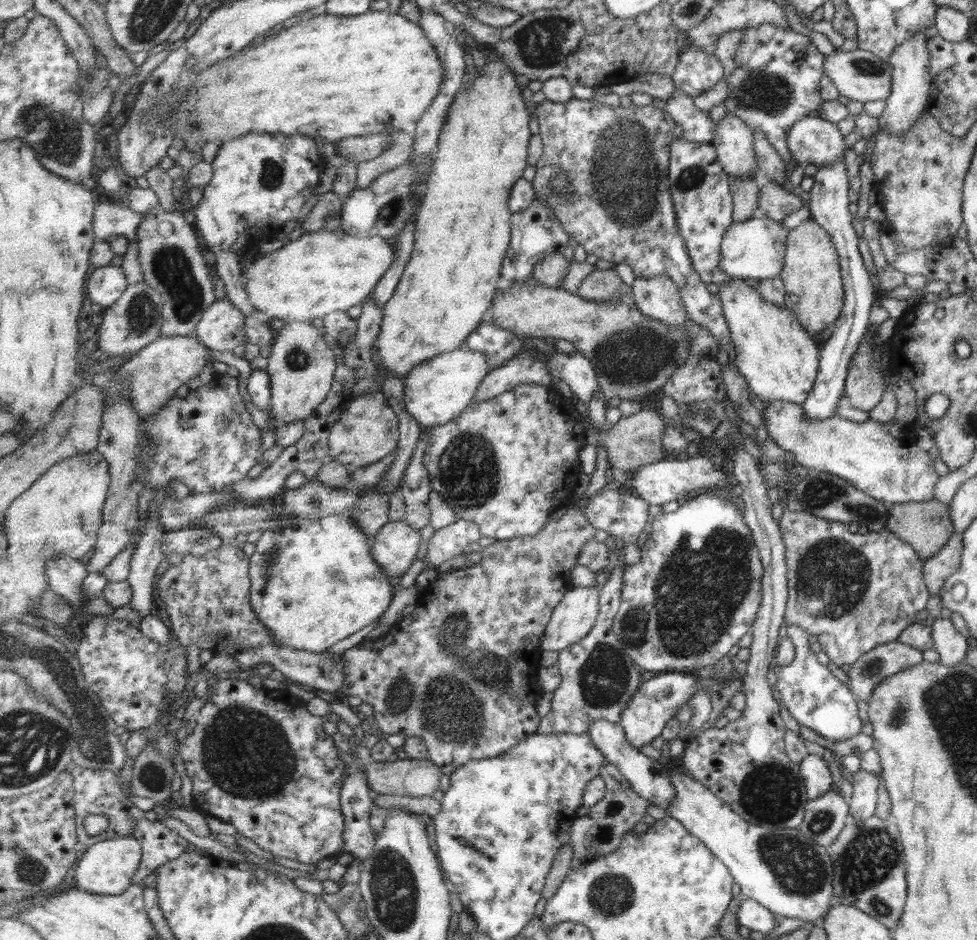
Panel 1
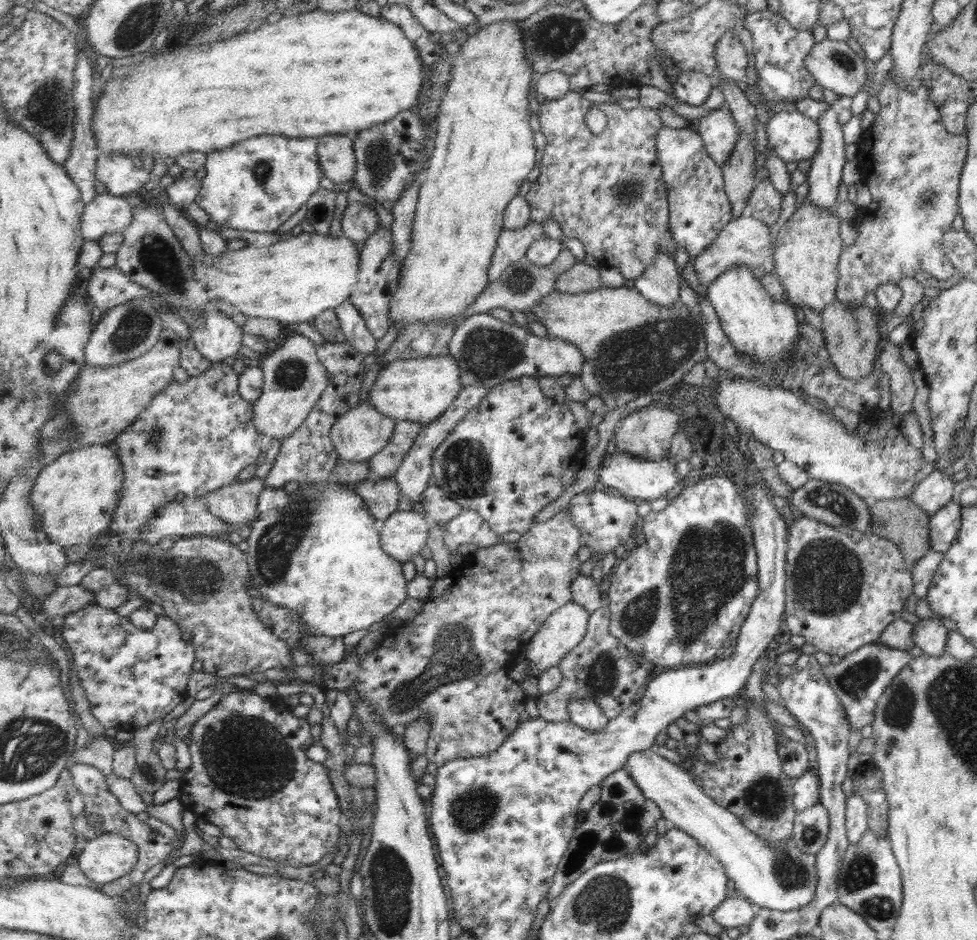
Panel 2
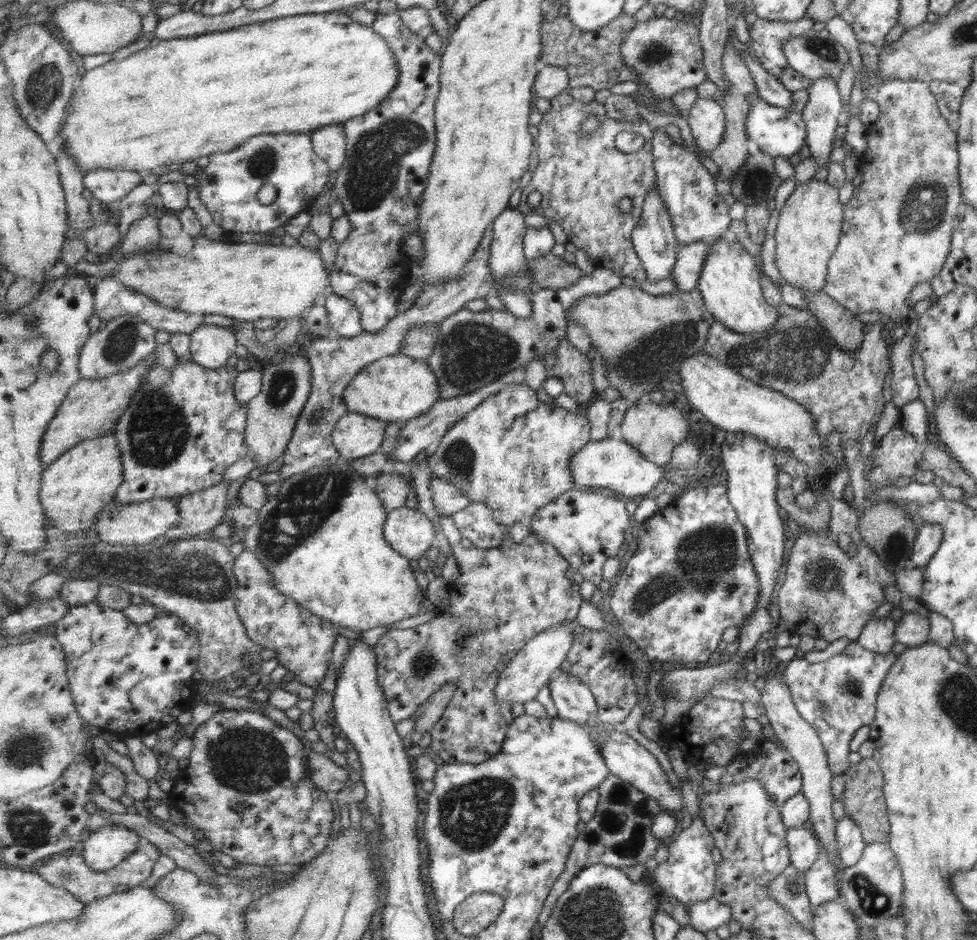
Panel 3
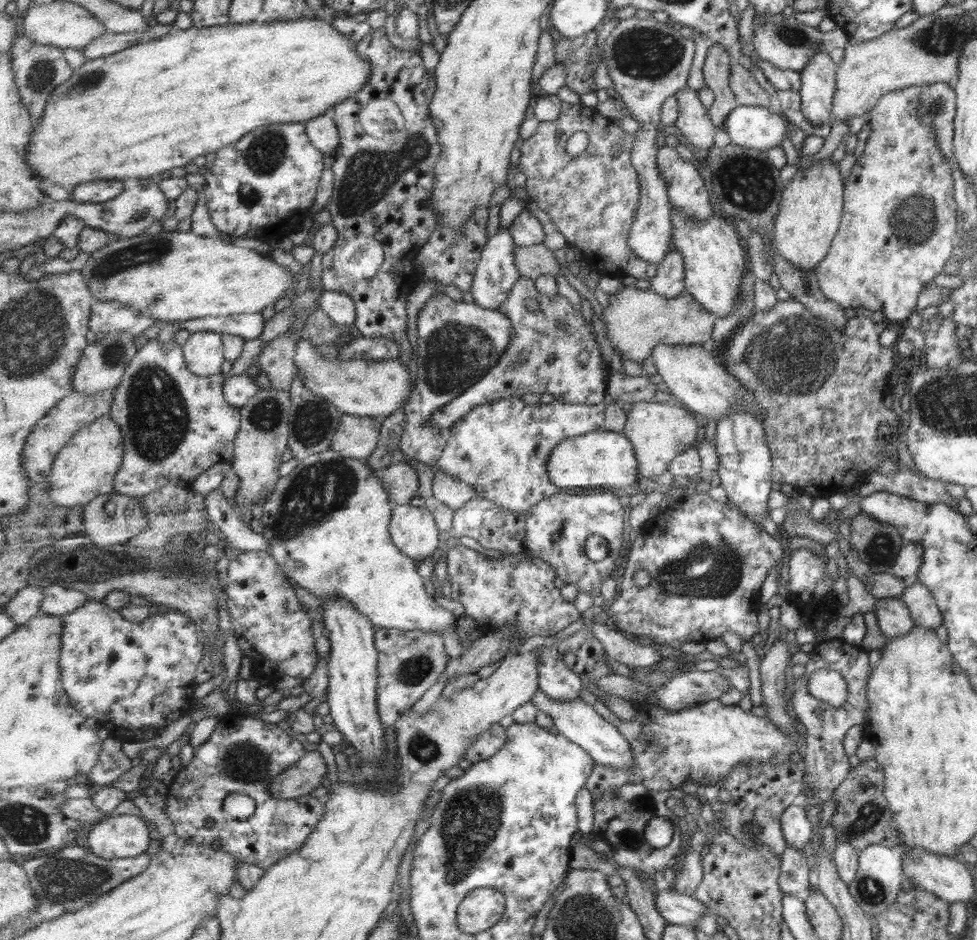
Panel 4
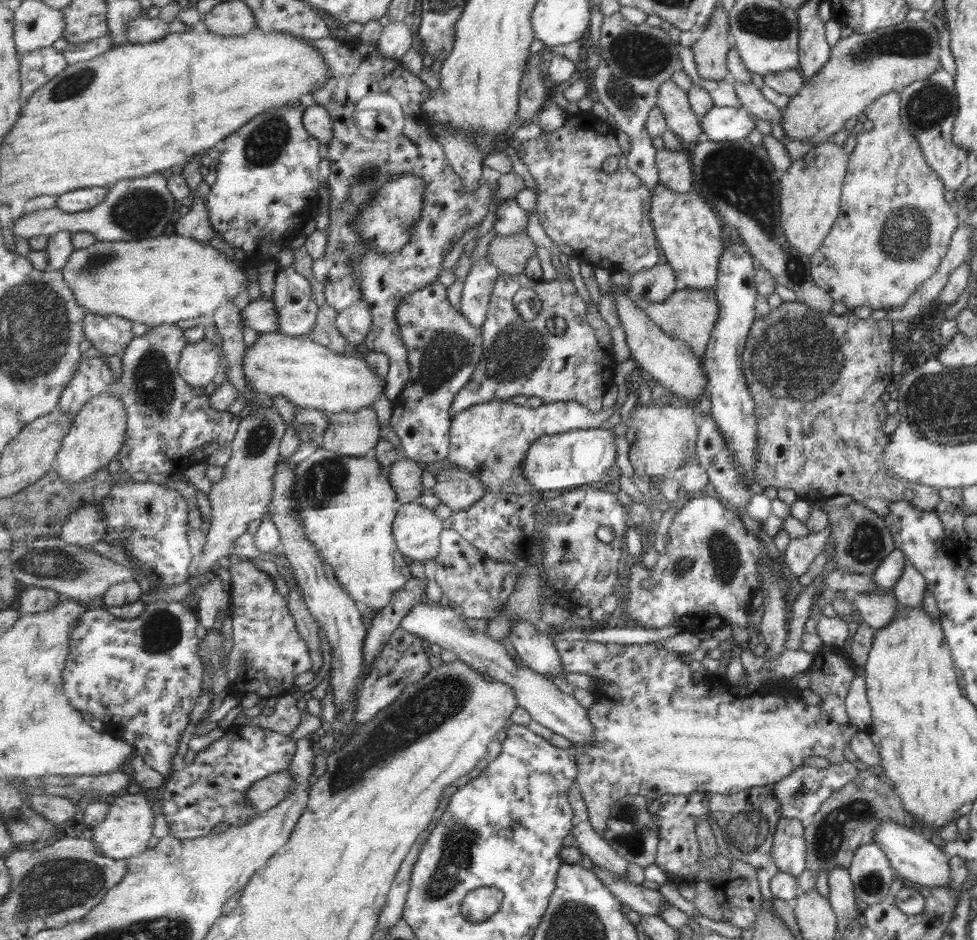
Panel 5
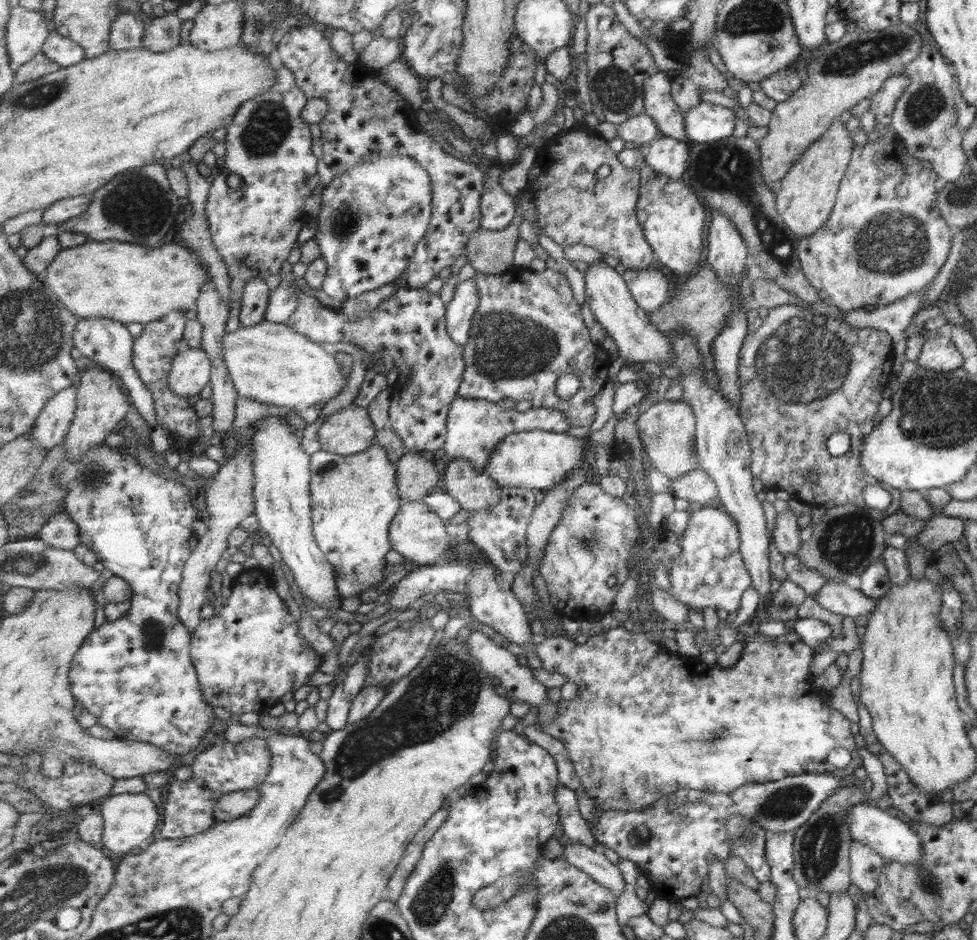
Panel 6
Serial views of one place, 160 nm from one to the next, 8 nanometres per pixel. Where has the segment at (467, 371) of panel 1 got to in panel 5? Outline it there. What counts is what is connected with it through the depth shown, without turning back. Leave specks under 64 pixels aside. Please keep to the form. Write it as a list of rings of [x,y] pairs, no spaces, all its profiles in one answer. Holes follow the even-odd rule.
[[[279,331],[260,334],[254,345],[246,350],[244,378],[250,381],[255,393],[268,394],[272,400],[282,394],[301,408],[340,413],[366,409],[381,394],[386,394],[386,379],[381,379],[364,358],[336,354],[305,335],[290,336]]]

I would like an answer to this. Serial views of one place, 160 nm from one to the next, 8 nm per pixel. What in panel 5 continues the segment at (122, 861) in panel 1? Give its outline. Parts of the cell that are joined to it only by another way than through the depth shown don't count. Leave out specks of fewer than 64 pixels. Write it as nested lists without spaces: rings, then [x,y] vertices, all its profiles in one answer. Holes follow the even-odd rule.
[[[142,792],[121,795],[111,804],[107,819],[93,829],[92,841],[103,855],[115,860],[128,859],[147,850],[147,844],[153,838],[155,821],[151,803]]]

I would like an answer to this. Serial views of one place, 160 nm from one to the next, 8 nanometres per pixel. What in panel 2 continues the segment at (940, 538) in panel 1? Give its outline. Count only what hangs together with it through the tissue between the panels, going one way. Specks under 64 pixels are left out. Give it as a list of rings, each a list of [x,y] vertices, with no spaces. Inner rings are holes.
[[[908,498],[871,500],[868,511],[871,519],[870,531],[895,543],[902,554],[903,562],[910,568],[930,549],[928,527],[930,515],[923,512],[912,500]]]

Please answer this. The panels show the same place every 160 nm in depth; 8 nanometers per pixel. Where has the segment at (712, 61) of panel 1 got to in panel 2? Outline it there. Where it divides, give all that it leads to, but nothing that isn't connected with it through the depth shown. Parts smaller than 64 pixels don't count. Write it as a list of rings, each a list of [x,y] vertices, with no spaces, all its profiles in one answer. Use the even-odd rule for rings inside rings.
[[[683,70],[674,82],[674,96],[683,103],[691,106],[701,106],[713,92],[713,76],[704,72]]]

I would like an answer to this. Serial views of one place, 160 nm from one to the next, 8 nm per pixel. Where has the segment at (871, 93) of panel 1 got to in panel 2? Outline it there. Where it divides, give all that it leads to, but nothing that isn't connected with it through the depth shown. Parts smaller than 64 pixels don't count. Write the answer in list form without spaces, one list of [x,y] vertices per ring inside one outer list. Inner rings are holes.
[[[827,38],[813,43],[804,67],[818,88],[827,88],[839,97],[855,96],[866,79],[862,55],[851,51],[845,42]]]

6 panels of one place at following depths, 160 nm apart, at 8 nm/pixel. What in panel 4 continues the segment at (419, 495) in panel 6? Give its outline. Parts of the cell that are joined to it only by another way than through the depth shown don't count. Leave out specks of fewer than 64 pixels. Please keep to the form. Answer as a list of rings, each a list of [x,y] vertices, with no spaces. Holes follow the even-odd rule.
[[[396,463],[386,468],[382,483],[391,495],[393,505],[409,504],[419,494],[418,471],[408,463]]]

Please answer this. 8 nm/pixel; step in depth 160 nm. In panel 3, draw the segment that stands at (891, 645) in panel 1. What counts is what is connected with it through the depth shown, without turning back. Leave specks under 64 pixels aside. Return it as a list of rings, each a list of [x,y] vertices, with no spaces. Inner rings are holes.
[[[851,641],[840,654],[823,662],[807,663],[798,654],[783,669],[781,679],[786,684],[795,710],[815,729],[832,776],[843,773],[850,765],[847,759],[849,740],[857,728],[868,726],[873,720],[879,685],[897,655],[895,652],[871,652]]]

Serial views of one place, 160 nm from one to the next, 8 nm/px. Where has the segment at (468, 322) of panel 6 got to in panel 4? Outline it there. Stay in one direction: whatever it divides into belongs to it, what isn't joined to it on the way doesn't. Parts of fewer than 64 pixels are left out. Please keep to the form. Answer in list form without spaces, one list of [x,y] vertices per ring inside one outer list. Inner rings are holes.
[[[510,226],[497,231],[483,249],[479,266],[471,287],[471,295],[474,297],[474,303],[487,309],[498,309],[501,304],[507,302],[511,295],[513,285],[523,277],[521,271],[516,265],[515,249],[517,244],[513,235],[510,233]]]

